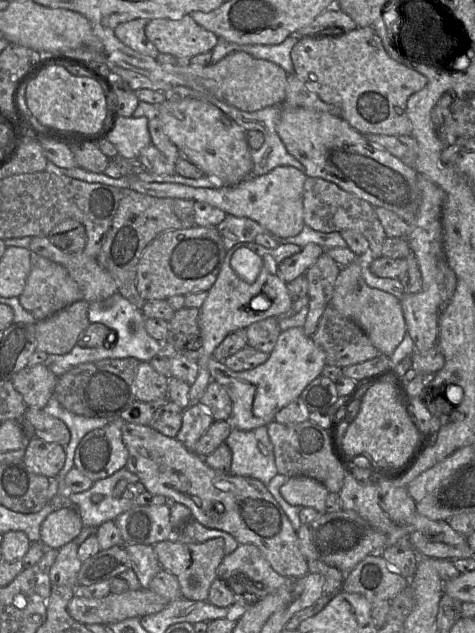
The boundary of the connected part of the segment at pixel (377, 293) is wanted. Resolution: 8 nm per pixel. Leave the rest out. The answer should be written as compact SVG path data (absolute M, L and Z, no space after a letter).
M358 256L354 262L341 267L330 304L340 314L354 321L380 354L390 357L407 334L401 301L390 293L366 284L362 276L363 261L366 260L367 256Z

